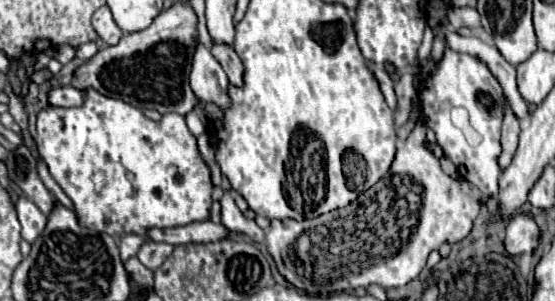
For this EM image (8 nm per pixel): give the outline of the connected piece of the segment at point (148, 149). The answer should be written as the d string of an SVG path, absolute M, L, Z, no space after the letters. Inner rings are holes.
M87 89L87 99L81 107L47 107L37 115L35 143L39 155L49 167L51 177L73 201L75 215L79 223L83 223L83 227L87 229L95 229L113 237L125 233L145 235L153 227L171 229L193 221L209 219L209 207L213 201L211 171L203 161L197 147L197 139L187 129L183 115L167 113L161 117L161 121L151 121L137 107L123 103L121 99L103 97L95 89ZM99 171L105 171L107 179L107 185L101 189L101 193L95 191L95 185L91 181L91 177Z

